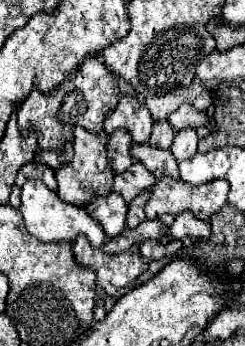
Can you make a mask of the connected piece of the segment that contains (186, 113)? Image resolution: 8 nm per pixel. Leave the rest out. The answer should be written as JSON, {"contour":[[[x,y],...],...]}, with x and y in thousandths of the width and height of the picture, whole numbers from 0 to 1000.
{"contour":[[[735,303],[735,309],[686,338],[686,350],[694,350],[694,361],[702,361],[710,379],[743,373],[751,361],[800,373],[800,367],[833,361],[841,344],[849,344],[841,321],[808,321],[792,303]]]}

